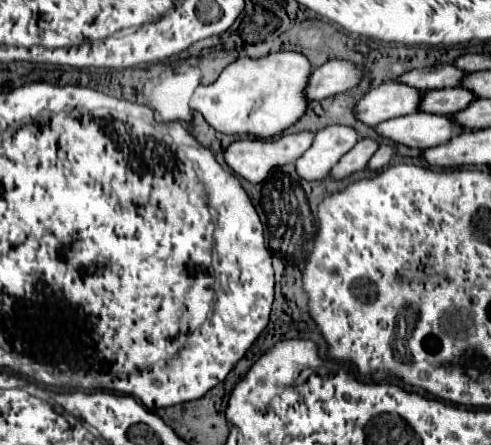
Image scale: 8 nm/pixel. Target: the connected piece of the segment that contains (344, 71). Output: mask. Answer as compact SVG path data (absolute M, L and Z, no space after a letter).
M333 59L329 63L313 69L303 93L309 101L327 99L327 97L333 97L337 93L343 93L343 91L355 87L361 81L363 73L365 73L365 69L355 63Z

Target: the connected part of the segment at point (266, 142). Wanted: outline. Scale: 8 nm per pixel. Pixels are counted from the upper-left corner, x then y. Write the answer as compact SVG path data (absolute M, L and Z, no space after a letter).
M303 131L303 133L285 133L277 139L255 139L255 137L247 137L247 139L237 139L233 141L225 153L223 159L227 163L227 167L241 179L249 181L249 183L261 183L265 181L275 169L287 165L287 163L295 163L305 149L309 149L309 145L313 143L315 133L311 131Z

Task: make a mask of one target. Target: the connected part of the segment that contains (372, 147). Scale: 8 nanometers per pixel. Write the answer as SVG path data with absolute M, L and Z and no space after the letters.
M361 139L349 153L345 153L341 157L341 161L329 171L329 177L333 181L341 181L341 179L347 179L351 177L353 173L365 169L367 161L371 159L371 155L377 151L379 143L373 141L373 139Z

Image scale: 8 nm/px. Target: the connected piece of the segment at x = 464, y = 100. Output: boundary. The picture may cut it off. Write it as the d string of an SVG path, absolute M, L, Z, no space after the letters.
M461 87L425 91L419 101L419 111L433 115L453 115L465 109L473 99L475 97L471 93L465 93Z

